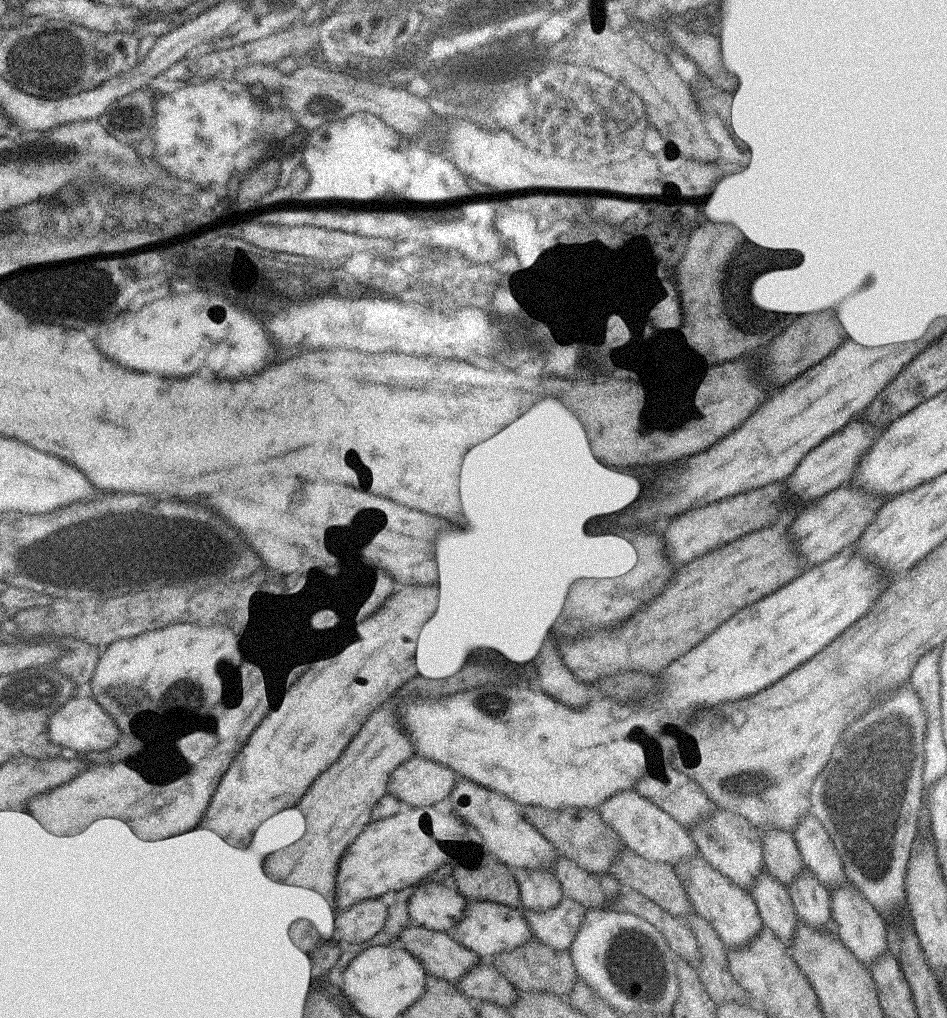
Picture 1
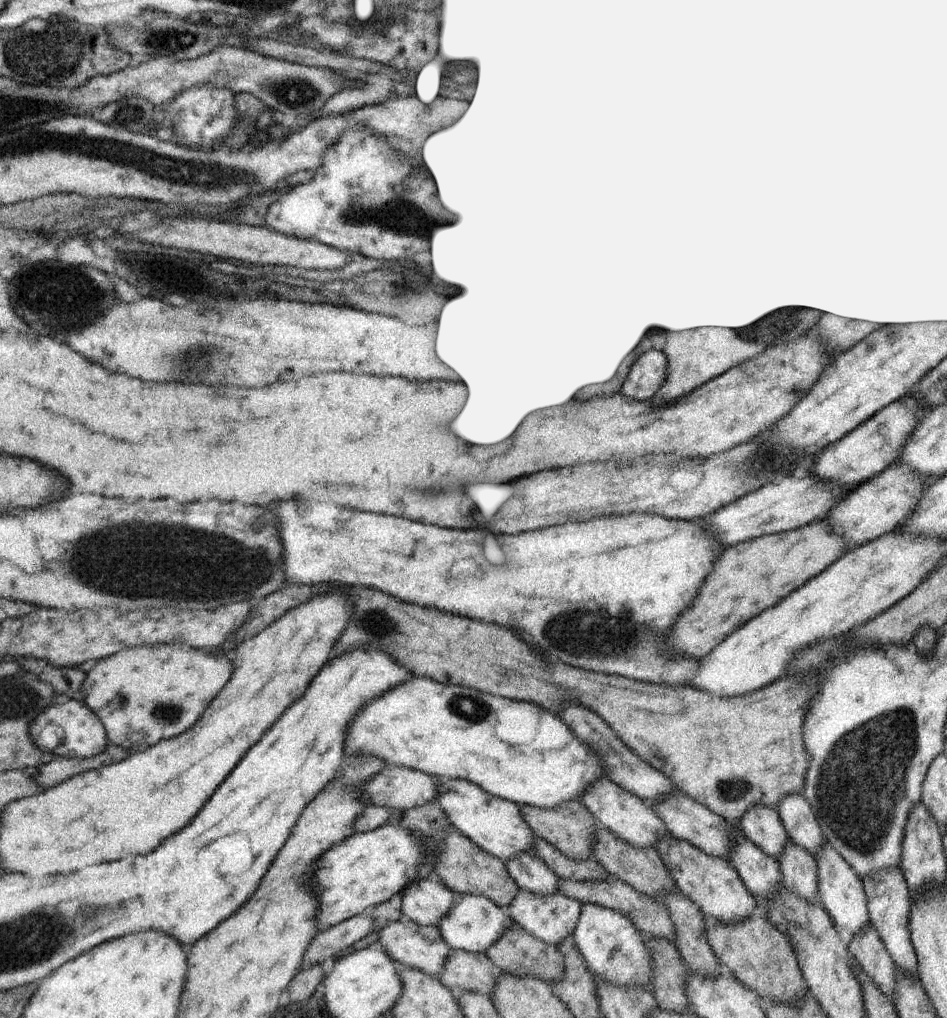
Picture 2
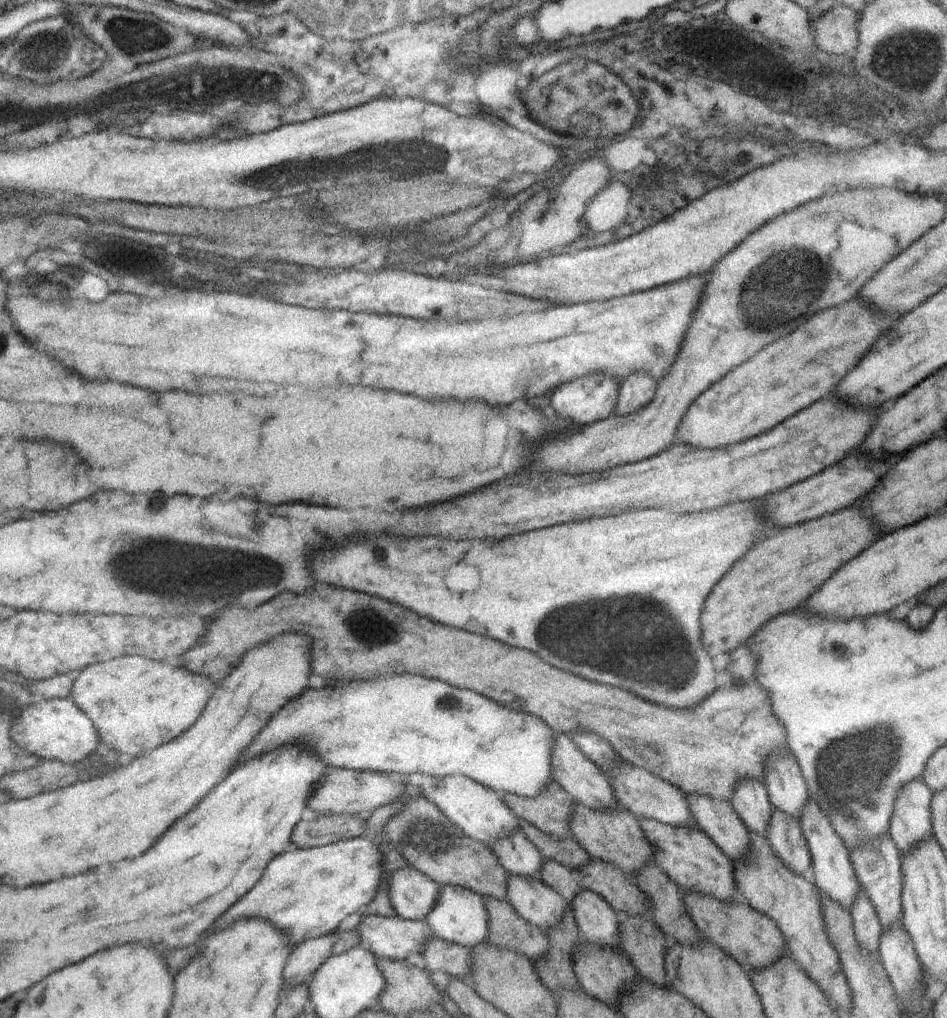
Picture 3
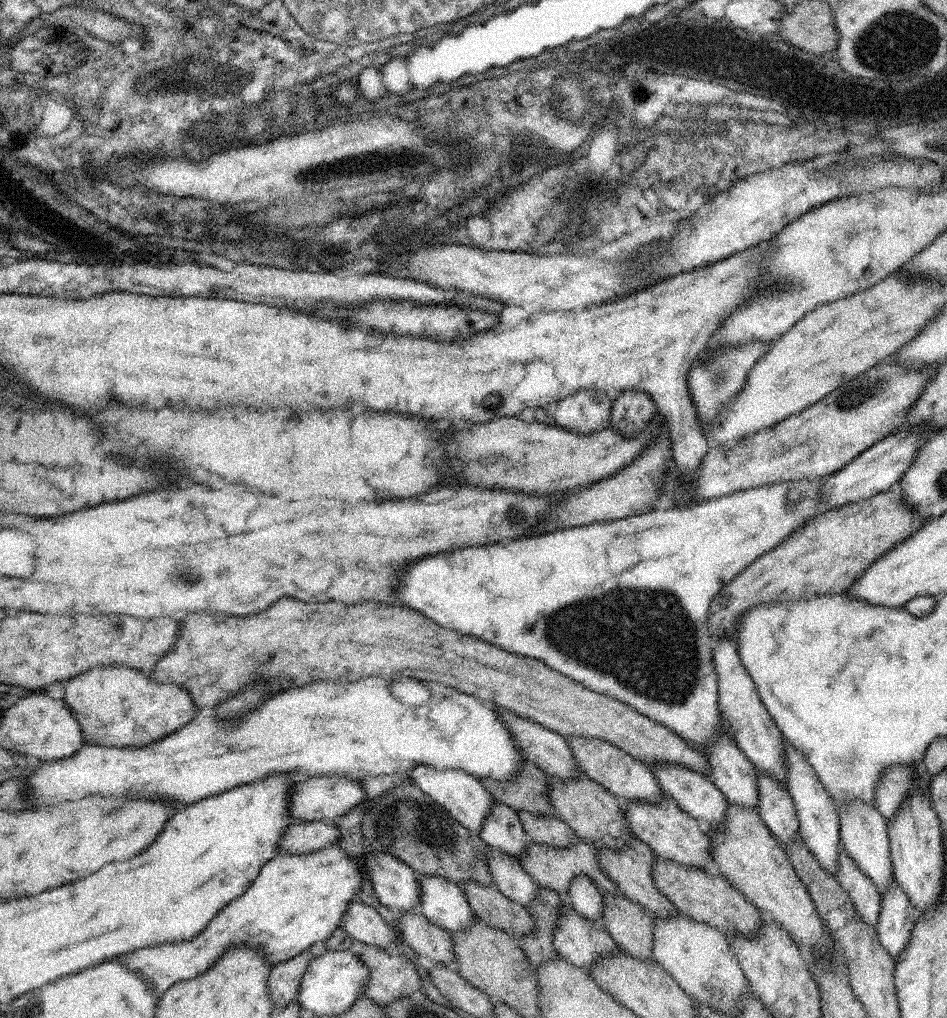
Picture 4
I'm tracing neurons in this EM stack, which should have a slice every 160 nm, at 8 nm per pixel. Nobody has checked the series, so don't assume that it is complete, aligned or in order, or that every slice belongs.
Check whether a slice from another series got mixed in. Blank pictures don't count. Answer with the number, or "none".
none

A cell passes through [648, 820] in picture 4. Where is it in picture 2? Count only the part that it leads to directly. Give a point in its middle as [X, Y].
[712, 883]

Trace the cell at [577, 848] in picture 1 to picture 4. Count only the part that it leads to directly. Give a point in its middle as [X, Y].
[529, 793]

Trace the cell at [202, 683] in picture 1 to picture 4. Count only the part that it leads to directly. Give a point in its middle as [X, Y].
[121, 707]

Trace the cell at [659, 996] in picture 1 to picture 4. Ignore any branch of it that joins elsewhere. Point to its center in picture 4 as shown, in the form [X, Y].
[584, 894]

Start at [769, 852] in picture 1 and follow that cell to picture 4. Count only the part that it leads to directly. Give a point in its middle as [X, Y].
[622, 606]

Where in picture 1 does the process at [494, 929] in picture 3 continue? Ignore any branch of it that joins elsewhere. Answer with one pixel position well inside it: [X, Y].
[534, 966]

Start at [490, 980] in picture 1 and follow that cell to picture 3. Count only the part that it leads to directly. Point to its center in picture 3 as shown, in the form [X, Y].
[441, 956]

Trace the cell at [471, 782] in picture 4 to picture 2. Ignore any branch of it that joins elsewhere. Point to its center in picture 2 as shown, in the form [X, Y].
[496, 826]

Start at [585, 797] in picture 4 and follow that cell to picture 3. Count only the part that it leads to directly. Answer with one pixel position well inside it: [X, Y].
[612, 835]

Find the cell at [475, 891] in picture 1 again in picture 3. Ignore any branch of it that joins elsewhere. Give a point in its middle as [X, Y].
[434, 845]

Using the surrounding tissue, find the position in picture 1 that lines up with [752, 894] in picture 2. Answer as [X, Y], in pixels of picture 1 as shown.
[752, 892]

